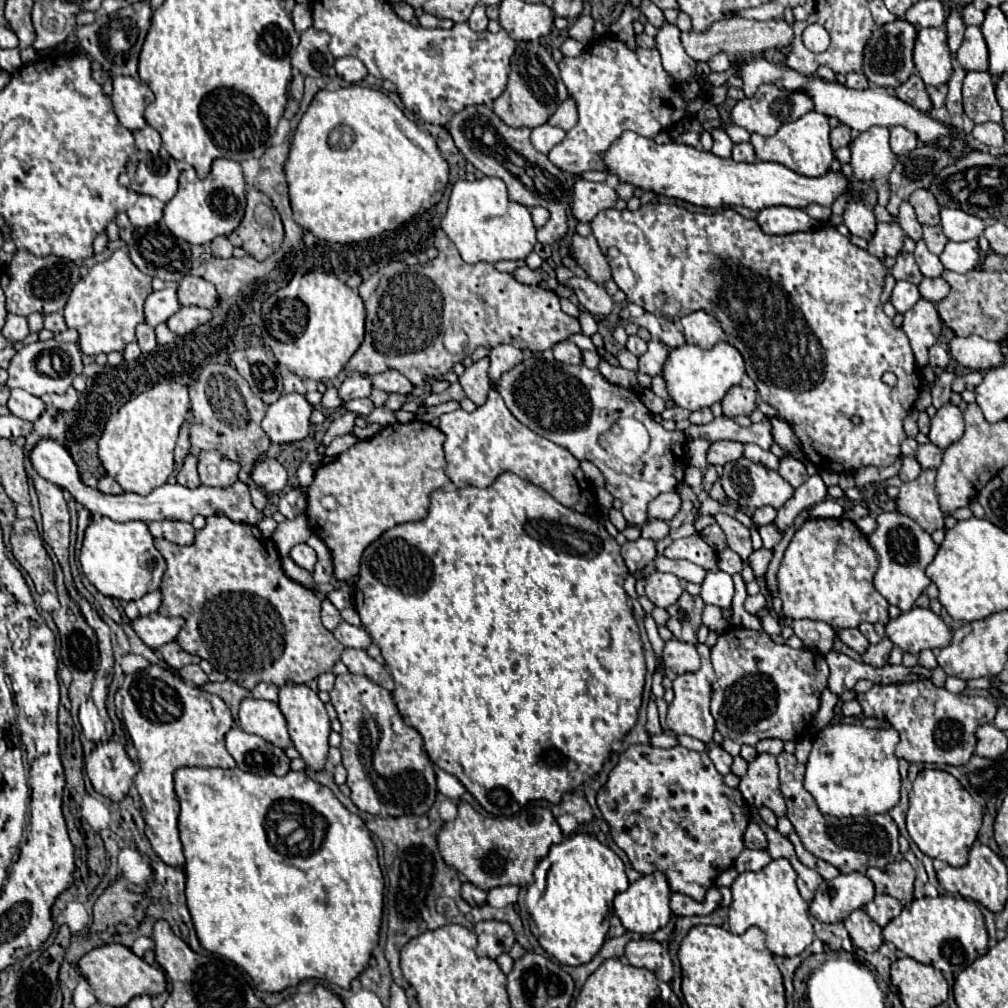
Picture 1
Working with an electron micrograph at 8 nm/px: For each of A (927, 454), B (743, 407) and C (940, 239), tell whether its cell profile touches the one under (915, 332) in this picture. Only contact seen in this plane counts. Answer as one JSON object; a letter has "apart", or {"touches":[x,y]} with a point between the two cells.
{"A":"apart","B":"apart","C":"apart"}

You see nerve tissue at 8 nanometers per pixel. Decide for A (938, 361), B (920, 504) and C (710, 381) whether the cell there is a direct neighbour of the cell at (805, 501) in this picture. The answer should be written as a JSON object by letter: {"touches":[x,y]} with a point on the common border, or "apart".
{"A":"apart","B":"apart","C":"apart"}

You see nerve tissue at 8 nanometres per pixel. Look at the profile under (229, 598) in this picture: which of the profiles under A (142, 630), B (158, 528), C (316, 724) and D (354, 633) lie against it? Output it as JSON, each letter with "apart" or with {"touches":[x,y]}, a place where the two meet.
{"A":{"touches":[173,617]},"B":{"touches":[175,543]},"C":{"touches":[294,683]},"D":{"touches":[338,640]}}

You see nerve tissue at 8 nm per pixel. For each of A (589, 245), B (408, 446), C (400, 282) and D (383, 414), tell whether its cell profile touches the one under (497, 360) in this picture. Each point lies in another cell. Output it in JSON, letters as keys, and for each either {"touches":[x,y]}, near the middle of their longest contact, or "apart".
{"A":"apart","B":"apart","C":{"touches":[507,344]},"D":"apart"}

